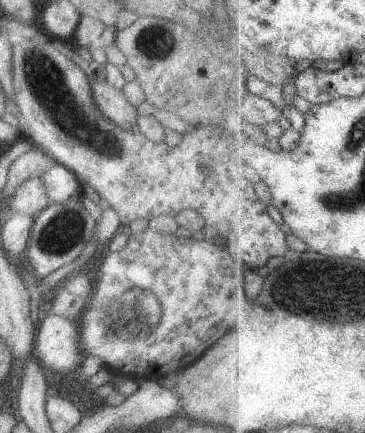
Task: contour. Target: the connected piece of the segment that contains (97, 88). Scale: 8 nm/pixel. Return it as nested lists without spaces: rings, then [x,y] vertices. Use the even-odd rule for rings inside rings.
[[[106,81],[96,82],[90,86],[94,105],[105,118],[124,131],[139,133],[136,108],[126,101],[120,90]]]

